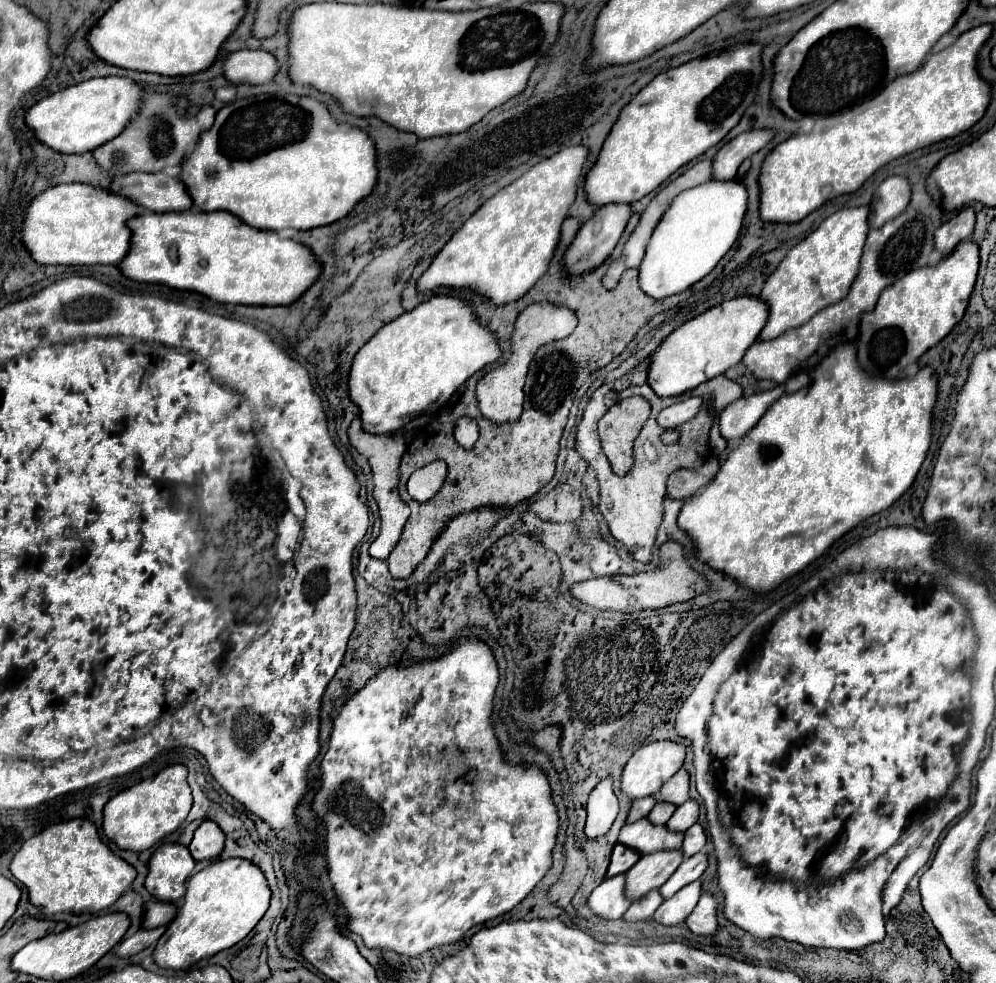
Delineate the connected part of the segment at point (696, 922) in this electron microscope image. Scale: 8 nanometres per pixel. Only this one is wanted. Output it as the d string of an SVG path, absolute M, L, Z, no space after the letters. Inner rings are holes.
M704 892L692 910L692 914L686 918L686 926L702 936L712 936L718 928L716 922L716 898L708 892Z

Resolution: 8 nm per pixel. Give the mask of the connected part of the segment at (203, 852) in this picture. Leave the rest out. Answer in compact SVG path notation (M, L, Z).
M204 820L200 824L200 828L194 832L194 838L190 842L190 854L194 860L210 860L210 858L218 858L220 852L224 850L224 832L220 830L220 826L216 826L216 822L212 820Z

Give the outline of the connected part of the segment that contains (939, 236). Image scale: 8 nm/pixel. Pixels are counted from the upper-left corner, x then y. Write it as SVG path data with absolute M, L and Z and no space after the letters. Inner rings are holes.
M966 208L962 212L958 212L952 220L948 220L946 224L942 224L936 232L934 232L934 248L938 252L942 252L944 256L948 256L962 240L968 240L974 232L974 210Z

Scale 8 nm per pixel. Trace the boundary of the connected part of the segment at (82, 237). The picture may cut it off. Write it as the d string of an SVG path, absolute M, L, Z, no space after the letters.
M60 184L40 192L28 206L22 222L22 244L32 260L50 264L118 264L130 246L126 220L138 212L138 206L122 196L110 194L90 184Z

